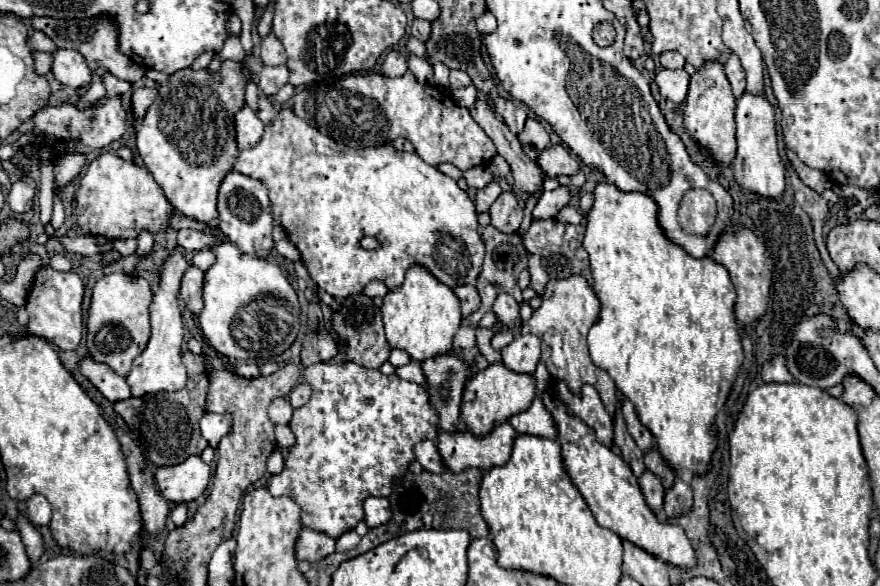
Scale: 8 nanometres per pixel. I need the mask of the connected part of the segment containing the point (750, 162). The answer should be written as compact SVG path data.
M744 94L736 104L736 140L738 150L732 160L734 176L744 190L778 198L784 192L784 164L778 154L774 106L764 94Z

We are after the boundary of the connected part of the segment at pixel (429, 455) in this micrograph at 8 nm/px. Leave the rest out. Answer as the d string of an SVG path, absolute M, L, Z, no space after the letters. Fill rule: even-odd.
M420 440L416 444L416 448L414 448L414 454L416 454L416 460L422 464L424 470L428 470L428 472L444 472L444 464L440 460L436 442Z

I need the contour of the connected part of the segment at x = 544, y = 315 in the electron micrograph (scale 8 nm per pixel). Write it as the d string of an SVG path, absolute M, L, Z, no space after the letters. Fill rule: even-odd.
M576 274L568 278L556 278L548 282L542 294L540 308L534 310L532 318L522 324L522 334L534 334L542 340L542 360L554 378L564 380L572 392L578 392L580 386L584 384L592 384L600 392L606 410L614 414L616 408L614 380L606 370L594 366L586 344L586 334L590 326L596 322L598 312L600 312L600 302L584 276Z

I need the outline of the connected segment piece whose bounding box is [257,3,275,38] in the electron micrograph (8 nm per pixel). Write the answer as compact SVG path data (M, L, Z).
M269 3L265 8L264 14L258 20L257 30L261 38L265 38L271 31L274 8L275 5Z

